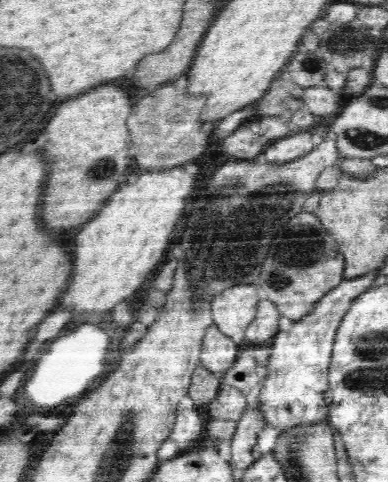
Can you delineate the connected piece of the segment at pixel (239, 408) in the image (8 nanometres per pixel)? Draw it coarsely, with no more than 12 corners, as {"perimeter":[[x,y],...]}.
{"perimeter":[[223,381],[208,403],[214,419],[238,421],[248,406],[241,390]]}

